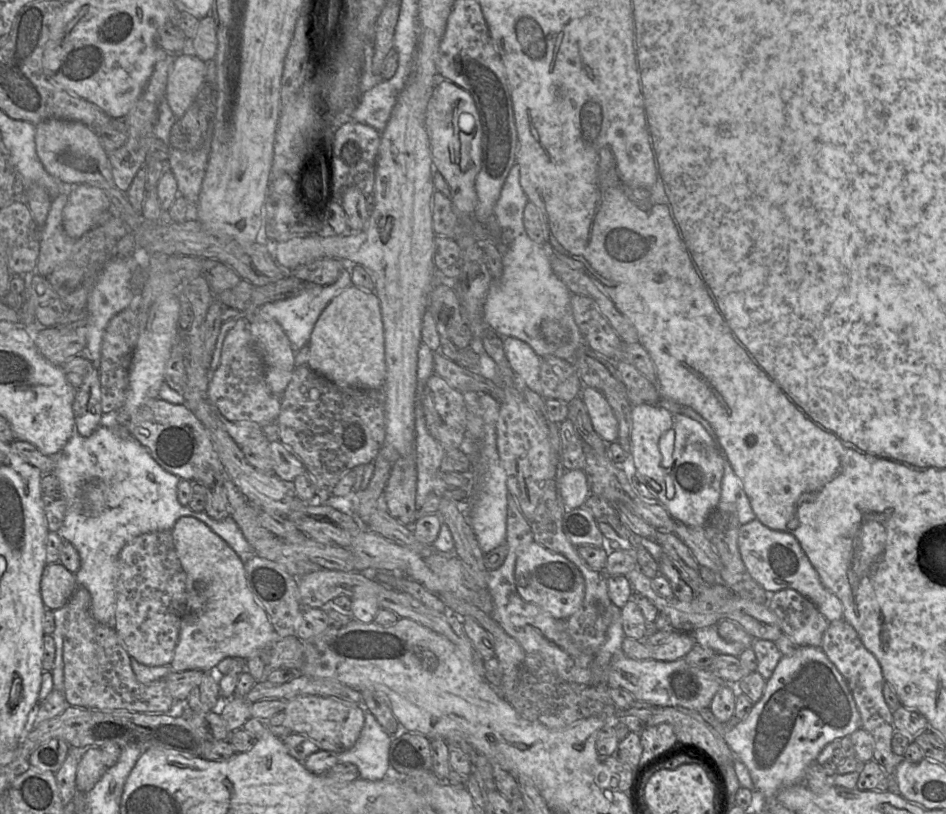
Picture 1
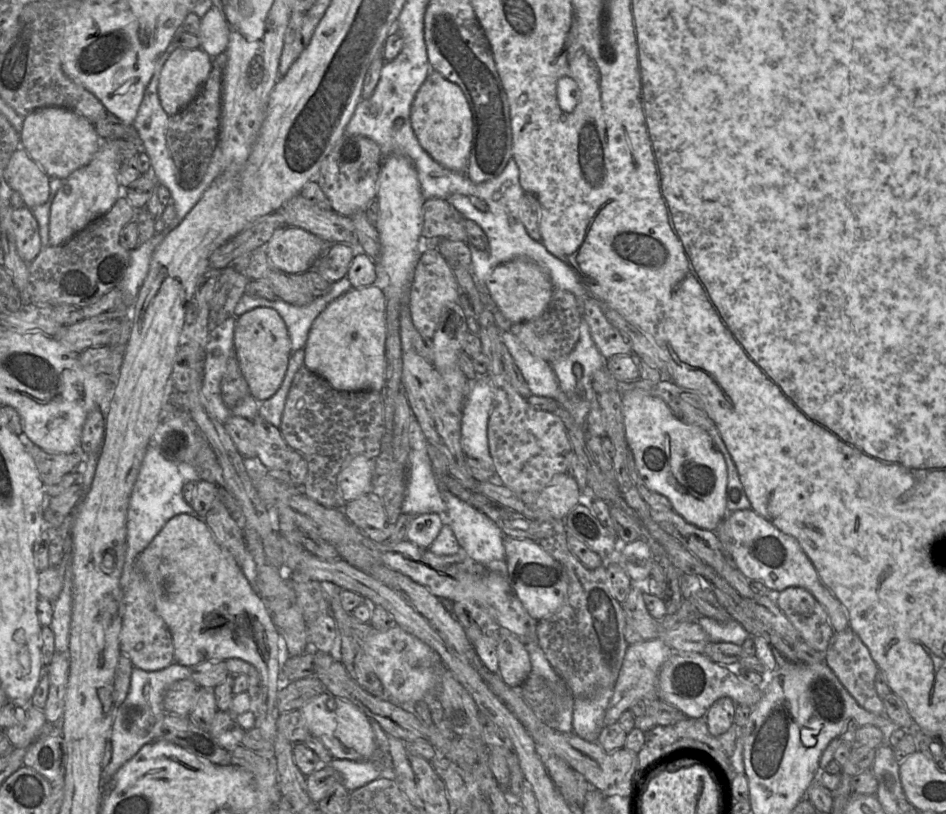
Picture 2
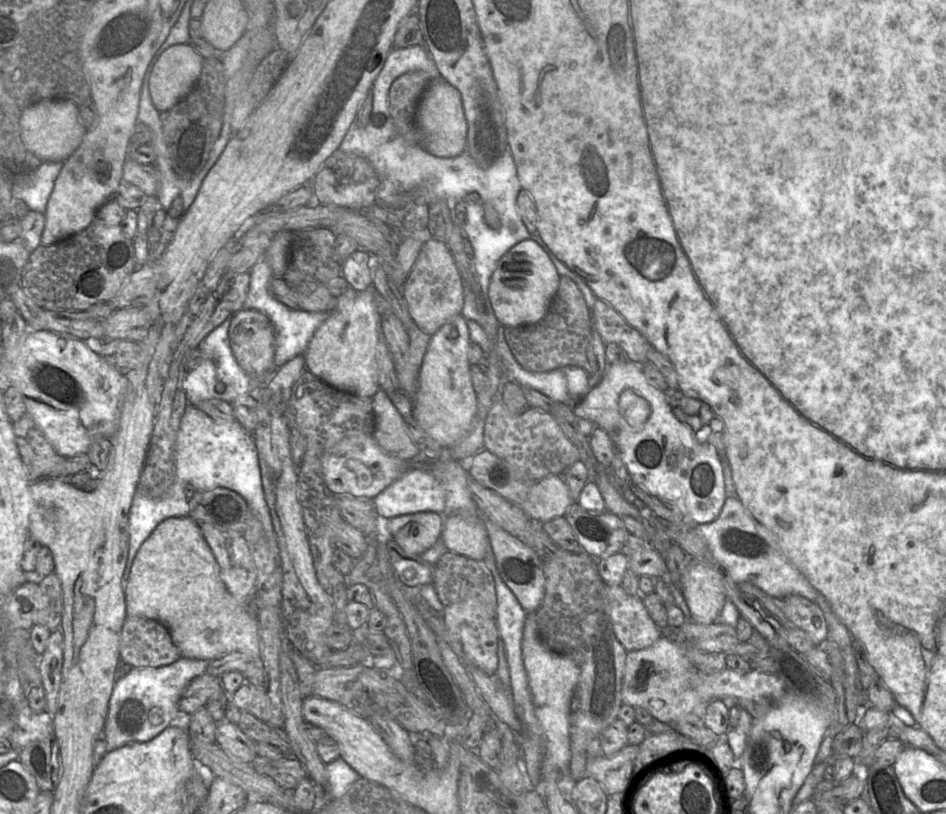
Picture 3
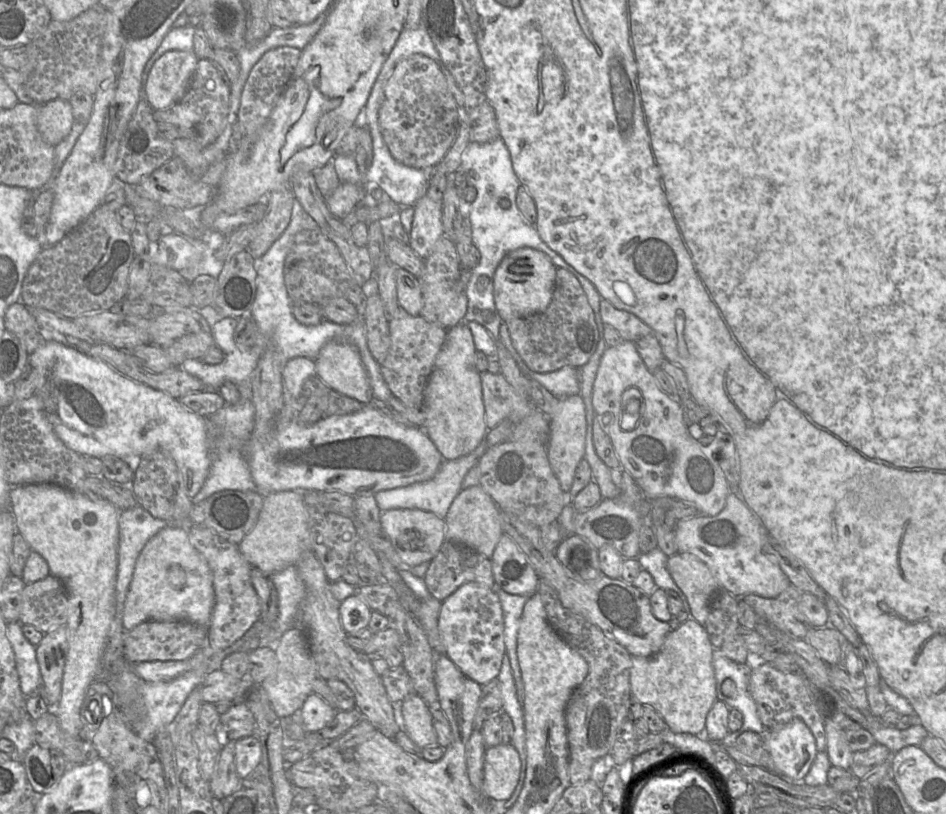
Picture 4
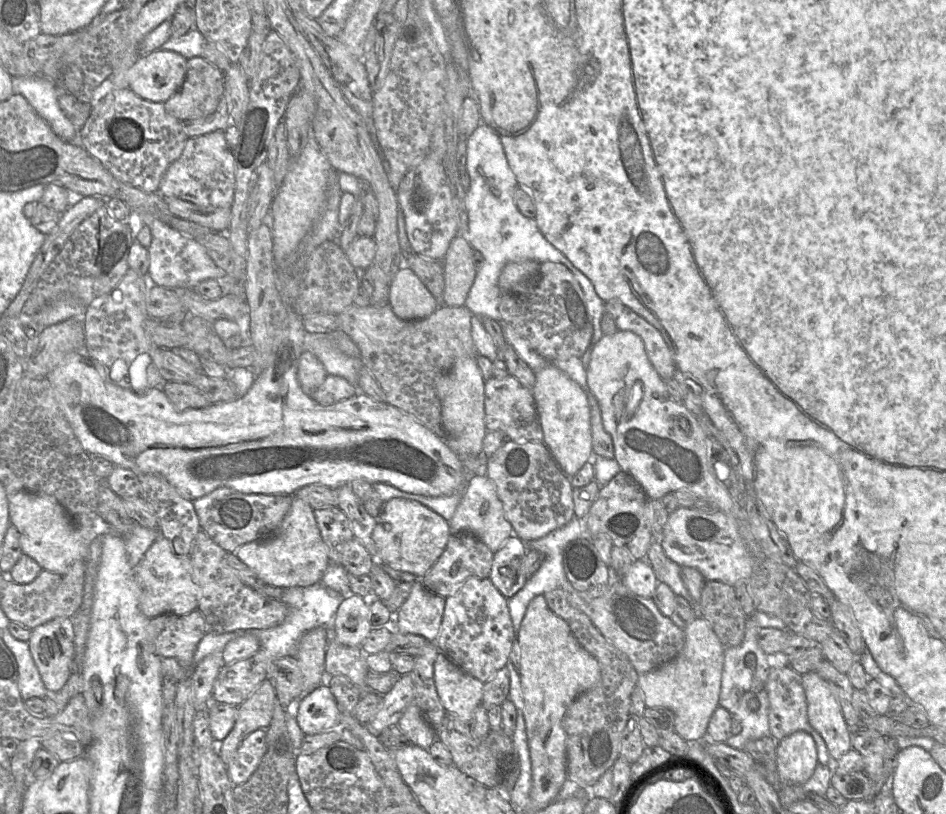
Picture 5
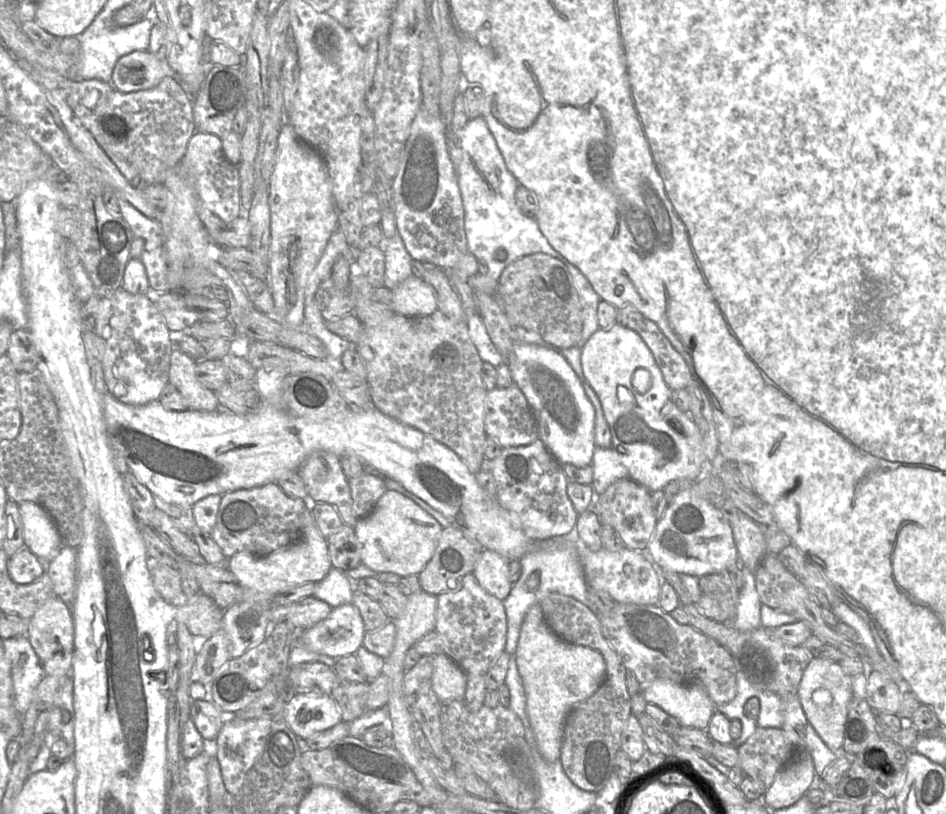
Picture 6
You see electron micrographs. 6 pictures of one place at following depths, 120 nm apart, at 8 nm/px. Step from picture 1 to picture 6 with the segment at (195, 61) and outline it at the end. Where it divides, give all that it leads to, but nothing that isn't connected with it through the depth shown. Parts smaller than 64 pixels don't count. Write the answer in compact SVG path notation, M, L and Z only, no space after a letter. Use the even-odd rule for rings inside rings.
M133 51L117 61L110 83L120 92L132 93L154 88L167 76L174 76L174 72L166 59L159 59L148 51Z

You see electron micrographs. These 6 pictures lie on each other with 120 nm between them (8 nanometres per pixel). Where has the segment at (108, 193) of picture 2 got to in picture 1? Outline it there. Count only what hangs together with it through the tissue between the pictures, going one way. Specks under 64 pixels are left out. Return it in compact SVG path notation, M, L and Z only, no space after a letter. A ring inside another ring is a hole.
M75 184L63 209L64 231L78 239L111 215L110 211L111 203L104 190L89 184Z

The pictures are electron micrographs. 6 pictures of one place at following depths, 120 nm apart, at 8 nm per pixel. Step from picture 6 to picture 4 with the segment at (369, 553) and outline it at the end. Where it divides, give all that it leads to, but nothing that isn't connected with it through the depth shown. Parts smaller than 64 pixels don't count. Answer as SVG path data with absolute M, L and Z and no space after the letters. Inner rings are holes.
M390 509L381 513L380 523L382 534L390 540L401 560L411 568L424 562L431 562L446 542L445 520L429 511Z

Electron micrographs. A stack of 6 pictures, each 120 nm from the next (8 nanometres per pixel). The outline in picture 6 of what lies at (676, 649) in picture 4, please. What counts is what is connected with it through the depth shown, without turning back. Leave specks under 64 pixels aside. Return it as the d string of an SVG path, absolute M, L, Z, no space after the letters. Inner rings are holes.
M655 679L642 685L642 695L647 703L657 705L675 717L681 726L707 730L716 711L707 691L698 682Z

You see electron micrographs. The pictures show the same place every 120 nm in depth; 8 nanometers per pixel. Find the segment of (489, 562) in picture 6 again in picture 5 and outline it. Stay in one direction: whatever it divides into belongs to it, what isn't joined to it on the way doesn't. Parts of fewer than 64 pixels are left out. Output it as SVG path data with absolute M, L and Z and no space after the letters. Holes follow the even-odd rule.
M512 534L493 555L490 581L505 597L514 596L527 582L522 561L527 554L527 544Z

